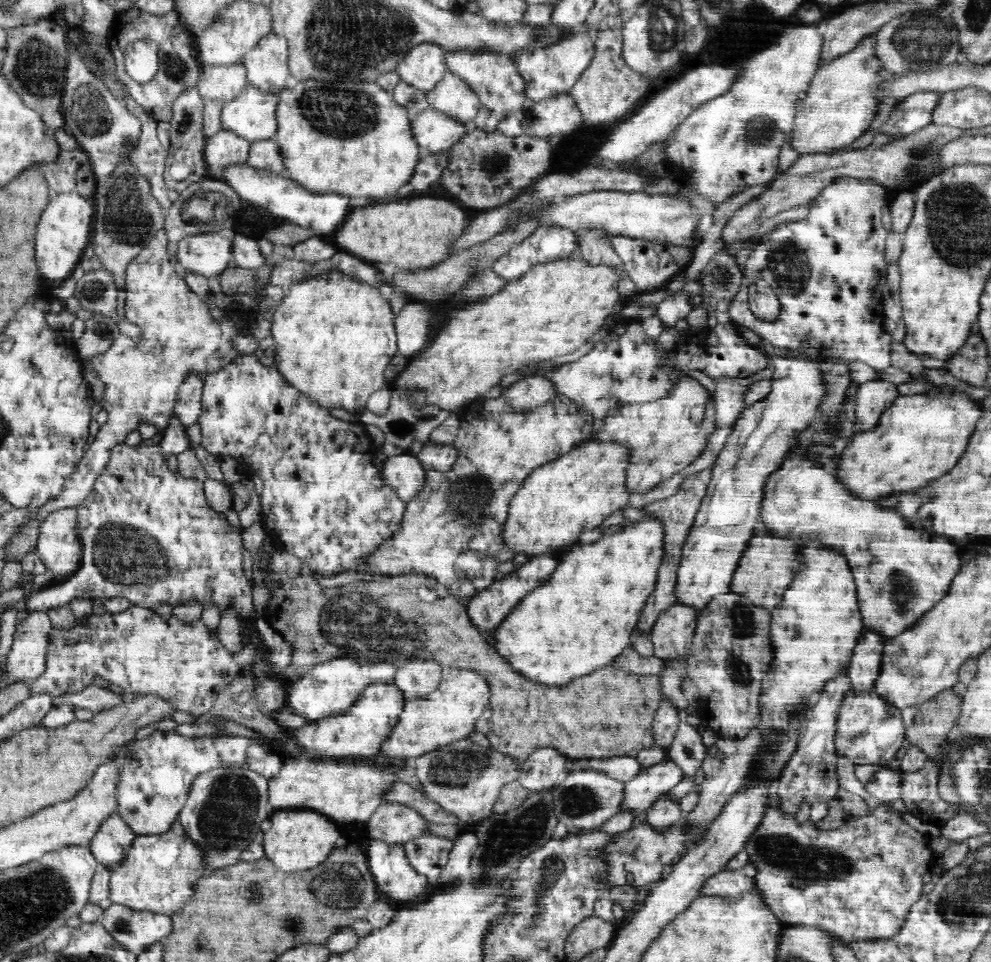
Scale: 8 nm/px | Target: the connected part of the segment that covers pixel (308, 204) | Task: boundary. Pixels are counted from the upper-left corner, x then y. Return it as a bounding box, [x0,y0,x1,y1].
[224,164,352,234]

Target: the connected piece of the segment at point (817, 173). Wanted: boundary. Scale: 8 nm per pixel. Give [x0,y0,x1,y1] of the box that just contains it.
[722,122,966,245]

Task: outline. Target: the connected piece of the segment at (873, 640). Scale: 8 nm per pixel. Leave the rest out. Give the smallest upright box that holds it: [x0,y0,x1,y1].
[850,629,887,688]

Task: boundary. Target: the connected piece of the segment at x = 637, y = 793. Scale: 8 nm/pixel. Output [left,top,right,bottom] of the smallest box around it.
[625,755,687,815]

